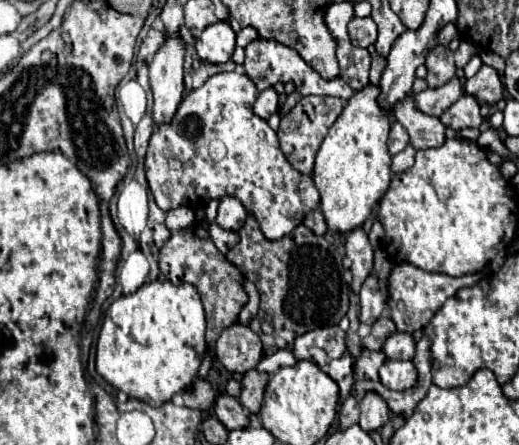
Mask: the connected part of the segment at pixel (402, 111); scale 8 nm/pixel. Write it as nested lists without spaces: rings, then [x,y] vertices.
[[[408,93],[406,99],[398,101],[392,109],[392,115],[410,135],[410,145],[414,149],[438,147],[446,139],[446,127],[438,117],[422,113],[414,103],[414,93]]]

